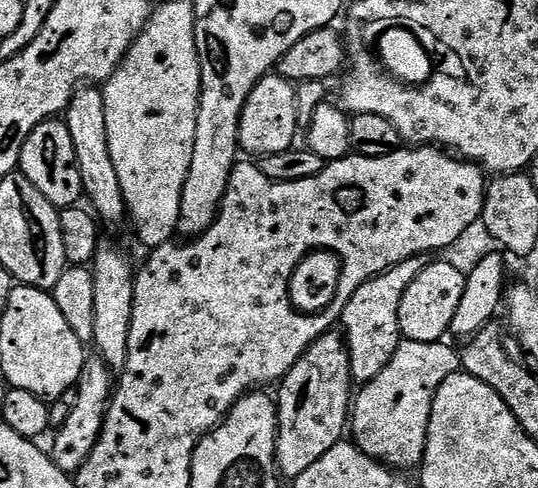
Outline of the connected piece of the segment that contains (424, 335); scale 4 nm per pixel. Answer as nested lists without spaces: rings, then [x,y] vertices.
[[[446,260],[427,263],[426,268],[412,278],[412,286],[404,290],[404,299],[400,301],[400,332],[403,337],[412,342],[439,343],[449,333],[452,318],[456,318],[465,285],[466,272],[463,269]]]

